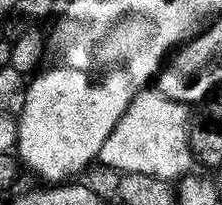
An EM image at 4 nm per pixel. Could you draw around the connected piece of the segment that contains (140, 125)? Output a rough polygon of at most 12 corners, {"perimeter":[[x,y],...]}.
{"perimeter":[[142,90],[100,165],[166,180],[194,169],[190,107]]}

